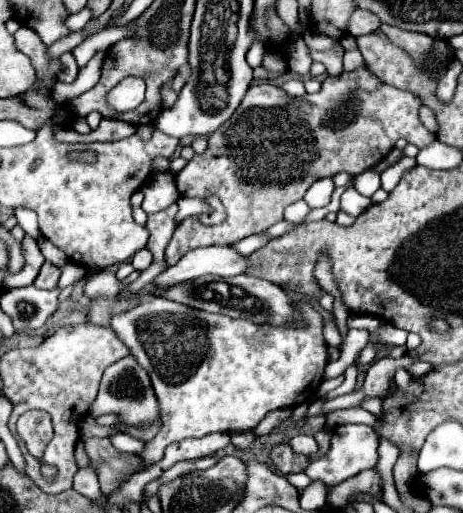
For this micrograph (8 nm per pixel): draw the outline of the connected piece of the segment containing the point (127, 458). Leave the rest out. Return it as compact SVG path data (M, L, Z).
M90 438L86 440L84 448L90 464L96 468L100 486L104 492L108 492L108 496L116 492L116 480L120 480L120 476L128 476L132 470L136 470L136 454L116 452L108 438Z

